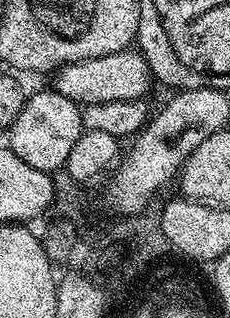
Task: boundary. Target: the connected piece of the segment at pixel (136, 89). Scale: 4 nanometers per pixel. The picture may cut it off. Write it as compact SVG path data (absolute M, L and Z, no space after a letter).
M129 47L95 57L89 61L79 61L73 65L63 65L55 70L55 92L66 95L77 105L83 107L94 103L114 103L115 101L135 101L147 98L148 88L154 85L154 78L146 59L135 48Z

